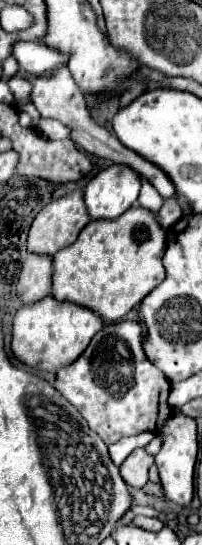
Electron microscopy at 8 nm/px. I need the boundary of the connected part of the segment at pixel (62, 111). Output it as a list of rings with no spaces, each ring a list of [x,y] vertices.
[[[61,66],[53,76],[49,76],[49,78],[39,78],[39,80],[37,80],[37,78],[29,78],[25,72],[19,72],[19,74],[33,84],[31,102],[33,102],[33,106],[37,108],[37,112],[41,114],[41,118],[53,118],[53,120],[59,120],[61,124],[69,126],[69,138],[71,138],[79,148],[83,148],[85,152],[95,154],[95,156],[99,156],[99,158],[107,158],[107,160],[113,160],[113,162],[121,162],[121,164],[131,166],[133,170],[137,170],[141,176],[145,176],[145,178],[157,188],[157,192],[159,192],[159,194],[163,196],[163,200],[165,200],[163,206],[161,206],[161,210],[157,212],[163,228],[173,226],[173,222],[177,222],[177,220],[181,218],[179,194],[177,194],[173,182],[169,182],[169,176],[167,176],[163,170],[157,170],[157,166],[145,162],[145,158],[141,158],[139,154],[133,154],[133,150],[121,146],[121,142],[117,140],[117,136],[109,134],[109,130],[101,128],[101,126],[89,116],[85,96],[83,96],[83,92],[79,90],[79,86],[75,84],[75,80],[73,80],[73,76],[71,76],[71,72],[69,72],[67,66]]]

